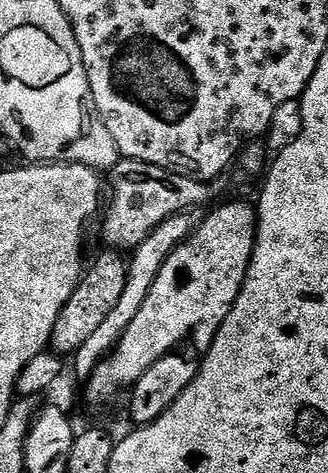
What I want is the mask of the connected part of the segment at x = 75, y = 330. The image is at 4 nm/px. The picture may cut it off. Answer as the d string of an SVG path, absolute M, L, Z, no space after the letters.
M112 248L102 251L101 259L82 273L80 284L75 288L75 292L71 292L71 300L63 304L63 312L59 312L59 320L55 320L49 346L52 353L58 356L76 355L77 350L83 348L88 338L99 329L99 324L103 324L103 319L113 311L115 304L119 304L119 296L123 296L123 287L127 285L129 275L128 261Z

